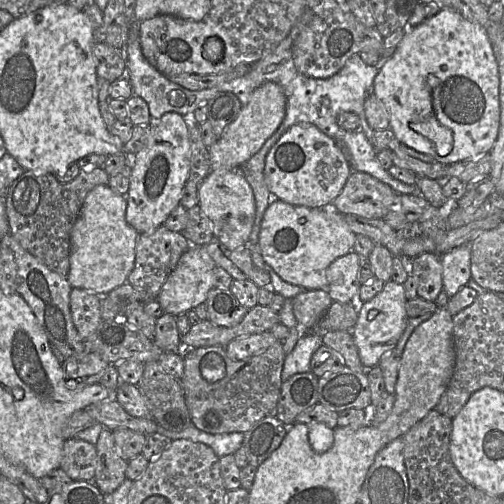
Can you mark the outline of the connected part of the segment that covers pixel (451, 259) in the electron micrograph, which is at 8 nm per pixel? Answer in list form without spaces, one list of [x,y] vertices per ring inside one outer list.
[[[461,245],[441,255],[443,266],[443,290],[454,296],[471,279],[471,249]]]

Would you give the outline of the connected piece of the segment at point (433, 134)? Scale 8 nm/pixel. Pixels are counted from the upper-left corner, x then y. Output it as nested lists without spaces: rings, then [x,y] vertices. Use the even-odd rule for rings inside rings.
[[[442,8],[421,24],[407,28],[393,55],[380,64],[372,87],[389,115],[389,128],[396,139],[445,165],[490,154],[500,126],[499,91],[499,65],[486,29],[451,8]]]

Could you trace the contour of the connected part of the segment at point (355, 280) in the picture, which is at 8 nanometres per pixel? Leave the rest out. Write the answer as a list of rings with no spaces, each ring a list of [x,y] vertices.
[[[354,251],[334,260],[326,270],[326,290],[333,301],[349,303],[356,301],[360,288],[359,271],[361,257]]]

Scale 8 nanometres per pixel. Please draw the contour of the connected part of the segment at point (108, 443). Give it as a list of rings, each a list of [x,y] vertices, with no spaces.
[[[102,430],[95,447],[97,457],[94,483],[103,494],[110,495],[126,479],[128,461],[121,457],[111,430]]]

